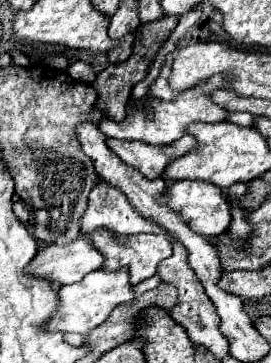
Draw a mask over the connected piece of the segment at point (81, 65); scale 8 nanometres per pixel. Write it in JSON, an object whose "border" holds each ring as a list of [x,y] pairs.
{"border":[[[79,60],[67,68],[67,73],[74,79],[74,80],[81,80],[87,83],[92,83],[95,78],[96,74],[89,66],[89,64],[83,60]]]}

